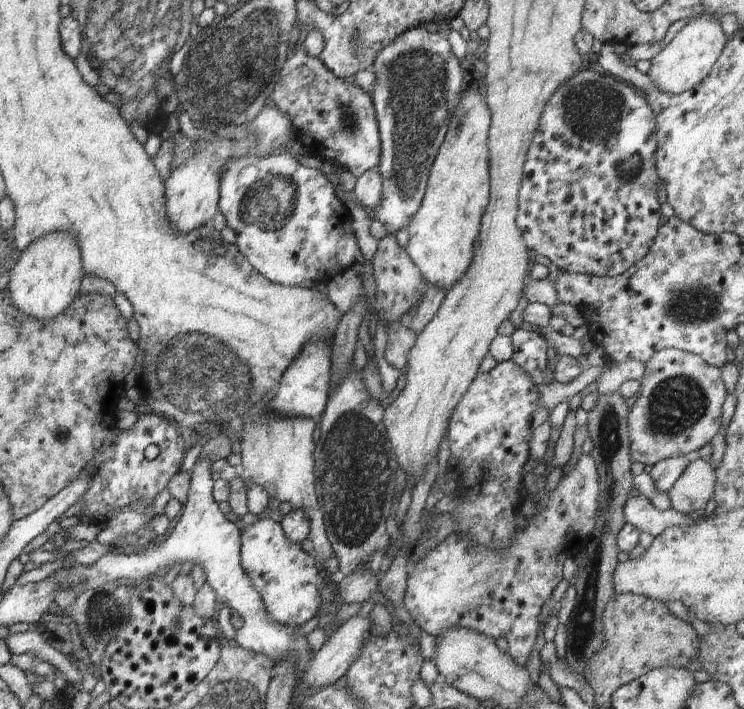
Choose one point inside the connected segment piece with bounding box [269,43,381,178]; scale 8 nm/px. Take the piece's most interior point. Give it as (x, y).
(335, 120)

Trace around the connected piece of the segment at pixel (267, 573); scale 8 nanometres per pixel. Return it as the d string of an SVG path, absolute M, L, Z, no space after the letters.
M259 519L255 524L242 526L240 559L250 582L264 602L268 620L296 627L312 620L322 604L320 589L323 577L319 574L312 553L306 553L284 535L281 522Z

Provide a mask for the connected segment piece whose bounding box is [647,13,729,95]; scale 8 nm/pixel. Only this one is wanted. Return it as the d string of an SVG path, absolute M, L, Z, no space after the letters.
M702 13L684 25L672 42L652 58L647 73L661 91L673 95L683 93L708 76L728 39L720 27L717 16L712 13Z

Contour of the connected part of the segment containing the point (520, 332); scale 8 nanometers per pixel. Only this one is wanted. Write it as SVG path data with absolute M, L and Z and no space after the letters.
M518 328L510 338L513 347L512 362L522 366L530 374L534 384L554 381L554 364L546 356L548 346L543 336L536 330Z

